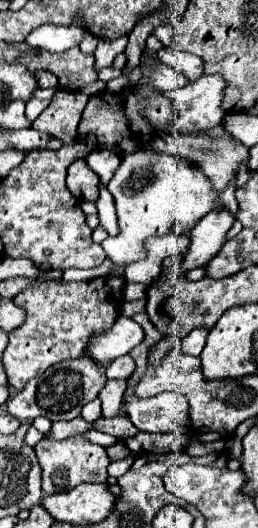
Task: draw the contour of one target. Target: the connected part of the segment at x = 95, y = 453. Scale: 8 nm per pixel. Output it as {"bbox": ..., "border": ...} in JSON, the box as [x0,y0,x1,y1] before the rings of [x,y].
{"bbox":[36,435,108,495],"border":[[[74,435],[62,441],[50,441],[50,439],[42,439],[36,447],[36,457],[38,463],[42,467],[42,491],[46,495],[54,495],[54,493],[64,493],[74,489],[80,483],[104,483],[108,479],[108,455],[106,449],[102,445],[96,445],[92,441],[88,441],[84,435]]]}

